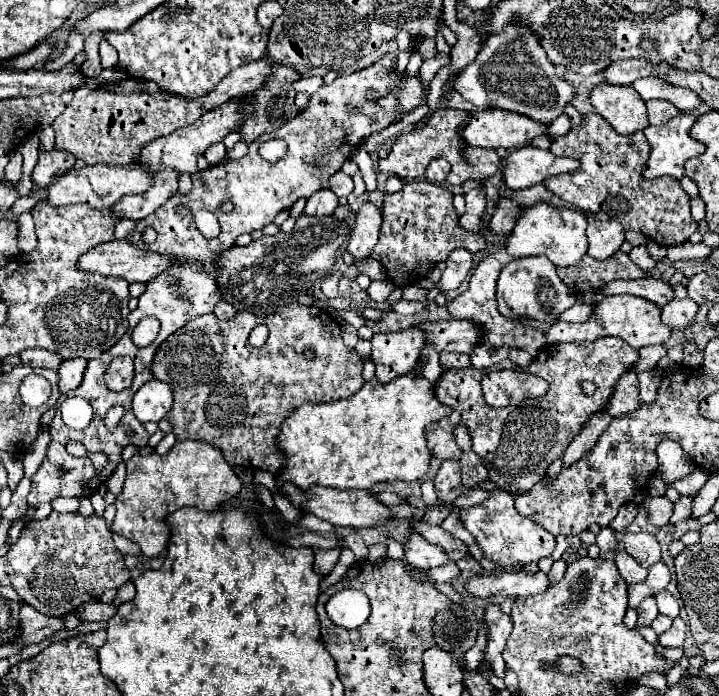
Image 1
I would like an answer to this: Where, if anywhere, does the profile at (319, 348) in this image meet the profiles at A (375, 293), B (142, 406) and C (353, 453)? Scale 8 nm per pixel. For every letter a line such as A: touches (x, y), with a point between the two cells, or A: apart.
A: apart
B: touches (170, 389)
C: touches (296, 410)

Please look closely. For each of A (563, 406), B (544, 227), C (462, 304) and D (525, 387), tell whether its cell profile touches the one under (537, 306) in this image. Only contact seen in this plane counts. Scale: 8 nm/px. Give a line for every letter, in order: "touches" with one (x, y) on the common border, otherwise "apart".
A: apart
B: touches (538, 255)
C: touches (496, 300)
D: apart

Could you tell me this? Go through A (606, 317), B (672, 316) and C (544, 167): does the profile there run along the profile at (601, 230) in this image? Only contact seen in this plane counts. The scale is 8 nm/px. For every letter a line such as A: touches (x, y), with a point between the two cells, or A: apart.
A: apart
B: apart
C: apart

